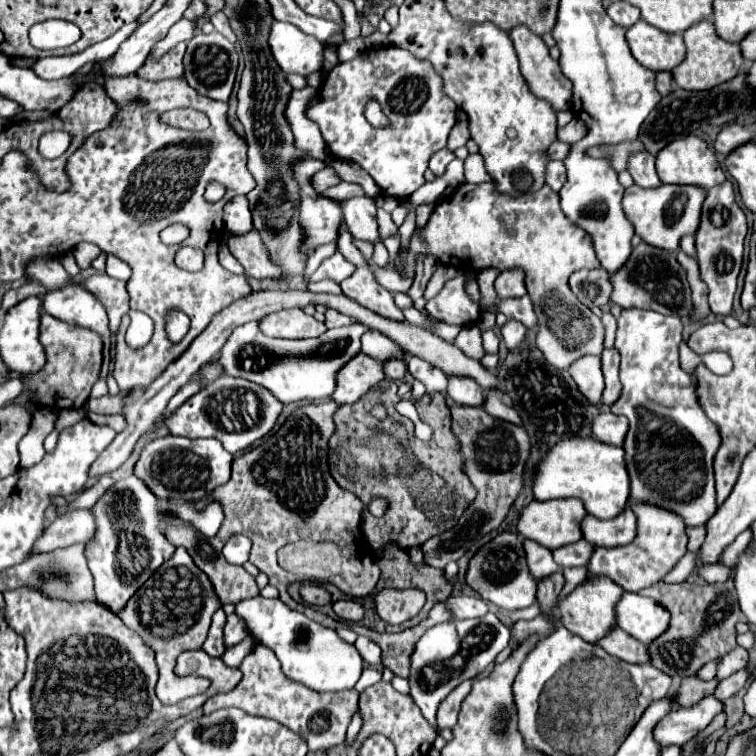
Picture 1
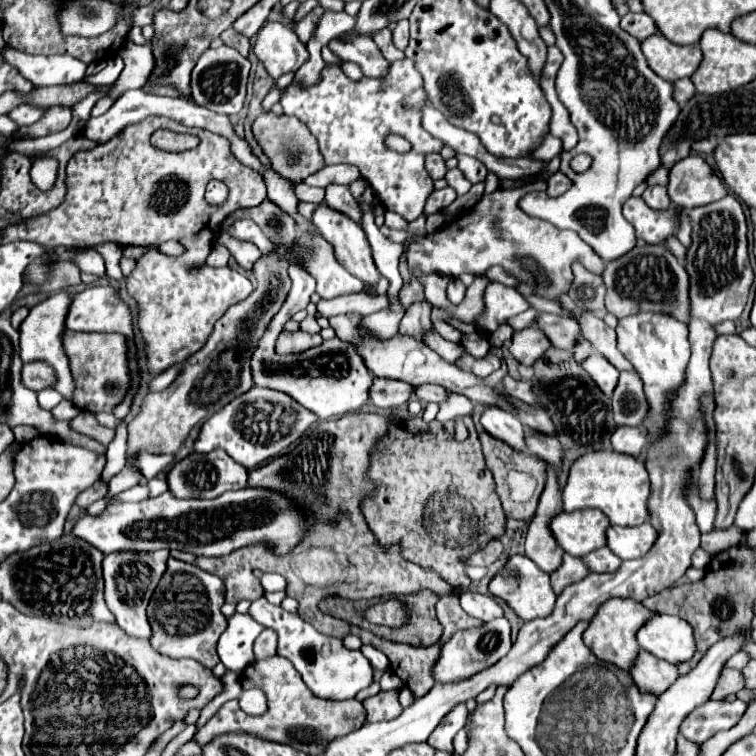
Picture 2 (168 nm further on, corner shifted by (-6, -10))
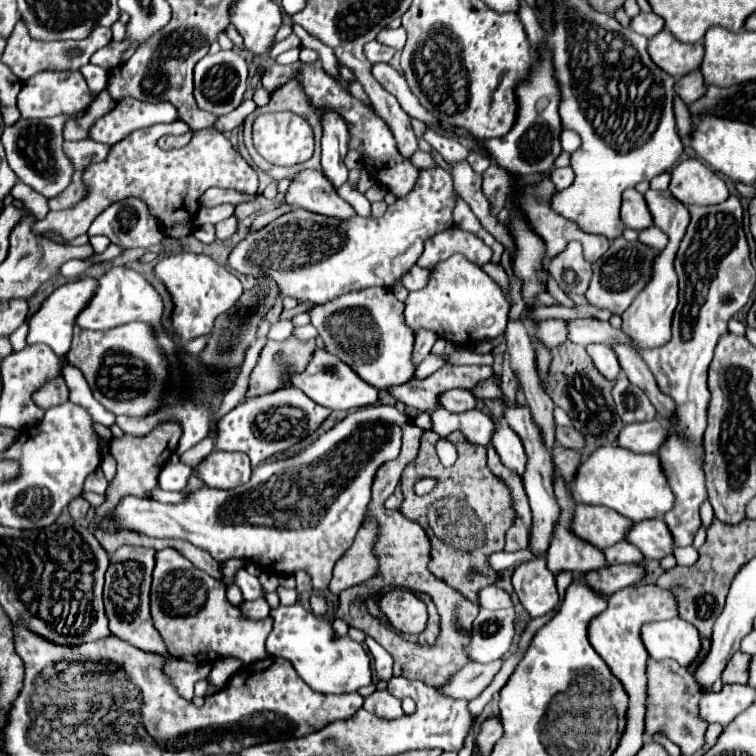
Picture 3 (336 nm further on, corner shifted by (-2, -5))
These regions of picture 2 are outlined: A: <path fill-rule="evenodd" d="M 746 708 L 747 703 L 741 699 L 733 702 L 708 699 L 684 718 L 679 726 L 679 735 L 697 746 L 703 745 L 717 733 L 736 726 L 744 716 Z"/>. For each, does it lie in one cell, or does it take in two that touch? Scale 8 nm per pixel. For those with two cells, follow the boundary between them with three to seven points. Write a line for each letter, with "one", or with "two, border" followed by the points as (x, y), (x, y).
A: one

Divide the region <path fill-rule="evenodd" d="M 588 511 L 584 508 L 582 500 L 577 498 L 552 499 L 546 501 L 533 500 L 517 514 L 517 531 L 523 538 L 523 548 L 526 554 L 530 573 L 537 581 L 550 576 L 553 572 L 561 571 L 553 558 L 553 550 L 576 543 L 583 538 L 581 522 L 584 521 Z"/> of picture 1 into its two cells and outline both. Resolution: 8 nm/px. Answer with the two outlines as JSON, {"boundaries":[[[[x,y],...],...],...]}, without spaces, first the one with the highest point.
{"boundaries":[[[[577,498],[533,500],[517,514],[519,518],[517,531],[523,539],[534,540],[537,544],[553,551],[583,538],[581,522],[584,521],[586,515],[588,511],[584,508],[584,503]]],[[[523,539],[523,548],[526,554],[527,565],[530,573],[537,581],[550,576],[553,572],[561,571],[553,558],[553,551],[536,541]]]]}

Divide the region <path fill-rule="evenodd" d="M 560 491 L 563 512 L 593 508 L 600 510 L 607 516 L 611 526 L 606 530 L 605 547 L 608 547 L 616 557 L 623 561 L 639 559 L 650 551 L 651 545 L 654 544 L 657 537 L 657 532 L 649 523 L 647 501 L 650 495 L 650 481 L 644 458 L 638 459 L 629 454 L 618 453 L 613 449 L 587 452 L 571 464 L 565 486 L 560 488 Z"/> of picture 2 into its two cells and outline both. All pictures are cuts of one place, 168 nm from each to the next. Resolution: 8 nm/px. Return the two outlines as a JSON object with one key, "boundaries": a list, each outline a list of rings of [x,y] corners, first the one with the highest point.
{"boundaries":[[[[615,450],[590,451],[571,464],[565,486],[560,488],[563,512],[593,508],[604,513],[610,525],[630,527],[649,521],[649,475],[644,458],[638,459]]],[[[649,521],[643,524],[623,527],[611,525],[606,530],[606,544],[621,560],[642,558],[654,544],[657,532]]]]}

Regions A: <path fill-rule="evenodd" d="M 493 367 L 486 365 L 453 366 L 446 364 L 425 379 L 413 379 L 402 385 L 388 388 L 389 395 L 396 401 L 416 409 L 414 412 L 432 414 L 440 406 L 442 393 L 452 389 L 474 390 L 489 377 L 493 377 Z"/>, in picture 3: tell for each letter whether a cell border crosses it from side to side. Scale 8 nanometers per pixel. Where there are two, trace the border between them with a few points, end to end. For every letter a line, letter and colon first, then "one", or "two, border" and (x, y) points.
A: one

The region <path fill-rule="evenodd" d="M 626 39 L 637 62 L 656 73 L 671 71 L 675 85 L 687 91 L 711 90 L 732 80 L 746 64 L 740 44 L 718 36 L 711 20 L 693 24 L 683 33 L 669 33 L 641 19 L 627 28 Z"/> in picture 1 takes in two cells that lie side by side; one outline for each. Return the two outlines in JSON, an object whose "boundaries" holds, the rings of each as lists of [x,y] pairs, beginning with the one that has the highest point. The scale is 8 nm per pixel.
{"boundaries":[[[[644,19],[627,28],[626,39],[636,61],[656,73],[672,71],[686,57],[683,33],[663,32]]],[[[711,20],[693,24],[683,32],[683,39],[687,48],[686,57],[671,71],[675,85],[683,90],[711,90],[718,84],[732,80],[746,64],[745,58],[742,57],[740,44],[728,42],[718,36]]]]}

